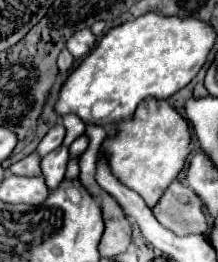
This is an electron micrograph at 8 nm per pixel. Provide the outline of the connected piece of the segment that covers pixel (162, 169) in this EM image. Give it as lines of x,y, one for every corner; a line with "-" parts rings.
148,97
144,99
132,121
120,123
120,131
114,139
102,143
102,151
110,157
110,167
114,175
128,187
132,187
152,209
168,185
184,169
186,157
190,155
190,125
188,121
164,99

